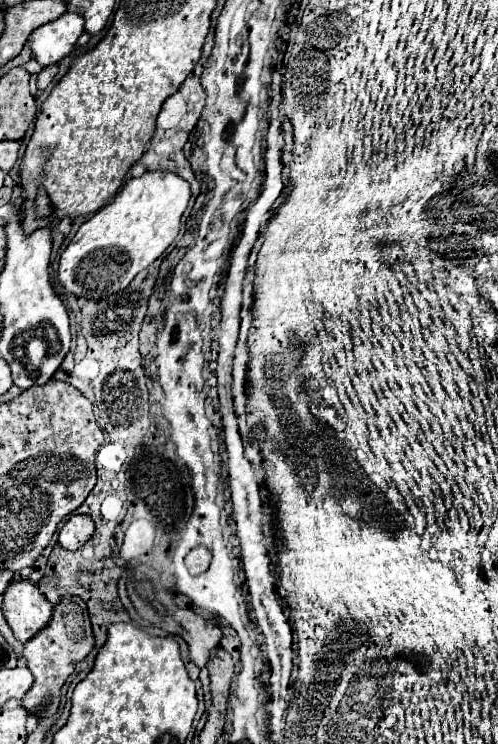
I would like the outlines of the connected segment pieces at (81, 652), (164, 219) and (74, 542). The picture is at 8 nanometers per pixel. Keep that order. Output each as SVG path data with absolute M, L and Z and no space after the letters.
M61 596L59 602L53 606L53 616L29 644L25 644L25 658L27 658L27 668L33 672L33 686L23 698L23 706L27 712L37 714L39 720L49 718L57 712L59 708L59 690L69 678L69 674L75 670L75 664L83 660L91 650L93 650L93 632L91 632L91 622L87 614L87 606L79 596Z
M155 170L127 180L109 204L81 224L61 254L59 282L63 288L87 300L103 300L105 296L125 290L129 282L175 240L189 198L189 184L173 172Z
M71 516L59 532L59 544L65 550L77 550L91 538L93 530L95 530L95 524L91 516Z

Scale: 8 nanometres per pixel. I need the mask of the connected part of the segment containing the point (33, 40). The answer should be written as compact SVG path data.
M65 12L65 16L59 16L57 20L43 24L41 28L35 28L33 36L29 36L29 44L35 60L41 66L59 62L75 48L77 38L85 30L83 24L85 22L81 14Z

